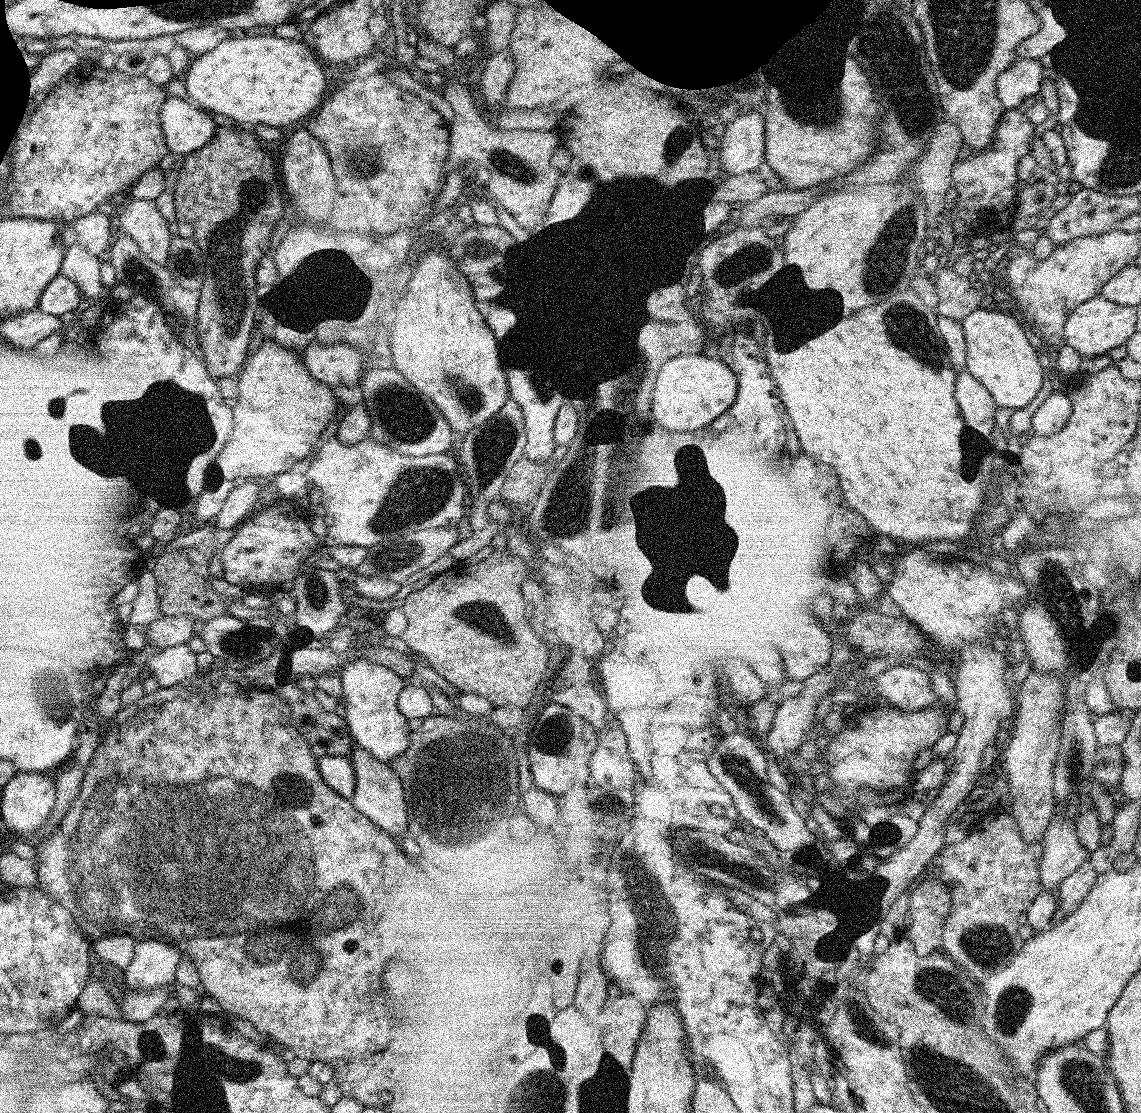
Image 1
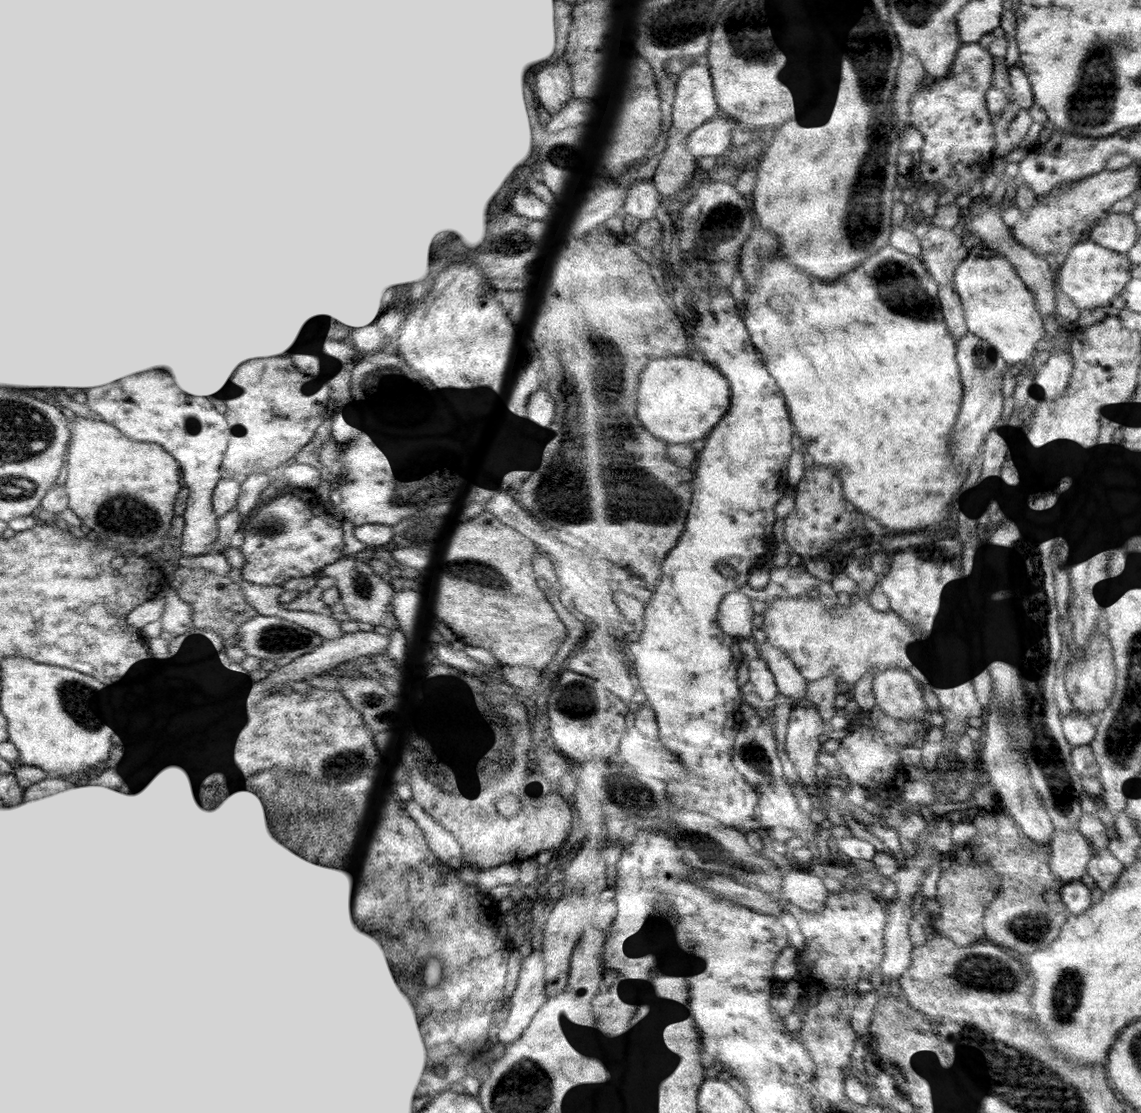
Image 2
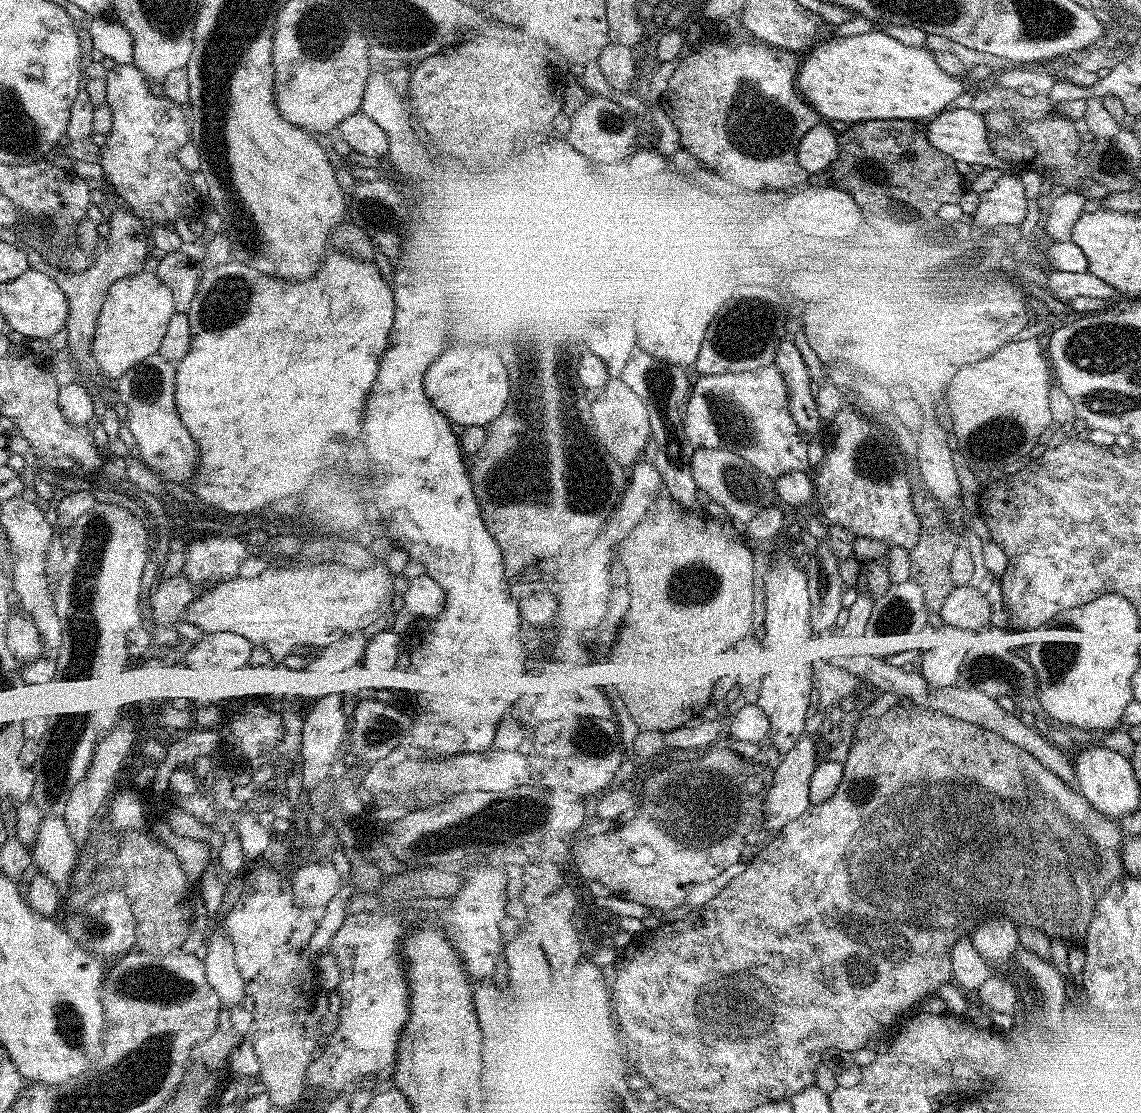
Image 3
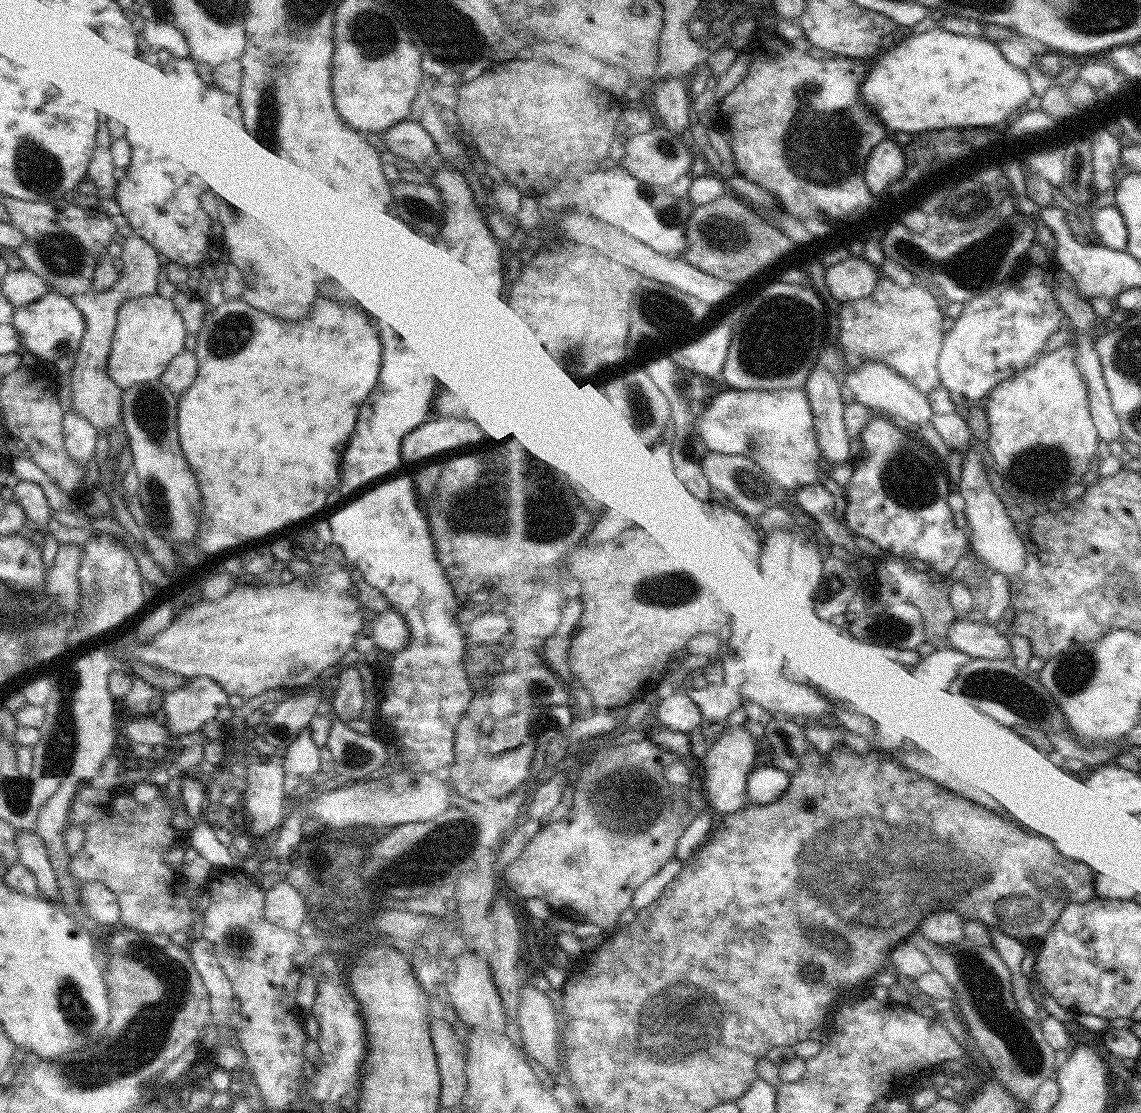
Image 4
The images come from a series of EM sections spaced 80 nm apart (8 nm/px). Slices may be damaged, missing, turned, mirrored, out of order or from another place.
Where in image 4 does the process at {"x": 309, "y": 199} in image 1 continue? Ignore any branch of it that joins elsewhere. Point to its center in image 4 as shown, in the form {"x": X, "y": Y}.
{"x": 886, "y": 165}

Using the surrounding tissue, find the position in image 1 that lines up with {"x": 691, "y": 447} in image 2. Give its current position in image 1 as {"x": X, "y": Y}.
{"x": 691, "y": 437}

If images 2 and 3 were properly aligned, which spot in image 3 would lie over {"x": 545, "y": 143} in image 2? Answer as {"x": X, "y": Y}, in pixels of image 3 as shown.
{"x": 628, "y": 111}

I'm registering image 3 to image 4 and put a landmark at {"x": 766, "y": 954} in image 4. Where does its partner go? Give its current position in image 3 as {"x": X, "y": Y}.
{"x": 822, "y": 953}

